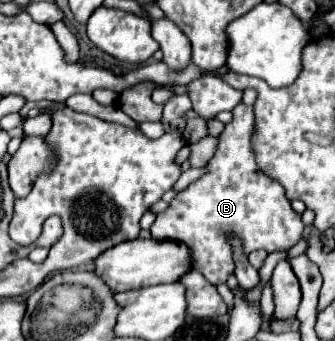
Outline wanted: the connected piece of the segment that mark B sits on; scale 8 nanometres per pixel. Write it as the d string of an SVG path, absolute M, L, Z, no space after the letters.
M239 104L233 110L233 120L225 124L225 130L219 136L217 152L207 166L209 174L179 192L169 208L157 214L157 220L151 226L151 236L155 240L185 242L191 248L193 268L199 270L213 286L223 284L235 270L229 246L231 234L243 240L247 254L253 250L275 252L295 246L305 228L301 214L291 208L285 188L257 168L255 152L251 148L253 124L253 108Z

